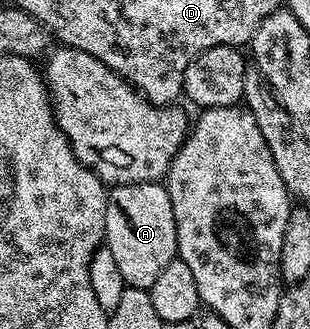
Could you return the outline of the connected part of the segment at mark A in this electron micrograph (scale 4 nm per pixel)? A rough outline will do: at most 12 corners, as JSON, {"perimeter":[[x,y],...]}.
{"perimeter":[[162,182],[113,187],[104,244],[149,290],[178,253]]}

